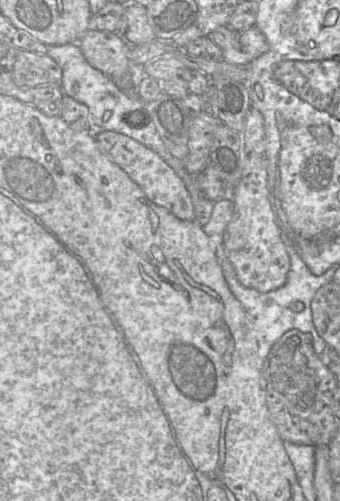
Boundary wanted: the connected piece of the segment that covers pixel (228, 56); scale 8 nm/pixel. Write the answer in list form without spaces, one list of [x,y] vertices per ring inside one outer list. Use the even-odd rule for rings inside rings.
[[[251,26],[235,31],[233,45],[223,49],[223,60],[246,66],[268,50],[269,45],[263,33],[256,26]]]

